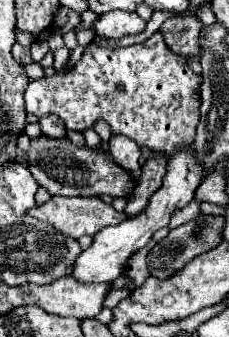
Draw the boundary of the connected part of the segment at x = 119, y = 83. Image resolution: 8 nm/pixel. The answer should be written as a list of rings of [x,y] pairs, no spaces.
[[[157,31],[148,41],[136,43],[136,45],[130,45],[130,47],[116,47],[116,49],[112,49],[112,47],[100,47],[100,45],[96,45],[94,41],[88,43],[88,45],[84,47],[82,59],[80,59],[68,73],[56,73],[50,77],[42,77],[38,79],[38,81],[30,81],[28,87],[26,87],[26,91],[24,91],[24,101],[26,101],[26,113],[34,113],[36,117],[42,117],[42,115],[46,115],[46,113],[56,113],[56,115],[66,123],[68,129],[84,131],[84,129],[92,127],[96,119],[104,119],[104,121],[110,123],[114,135],[126,135],[126,137],[134,139],[140,147],[146,145],[148,149],[156,149],[156,151],[162,151],[162,153],[168,153],[168,155],[170,155],[170,153],[176,151],[180,145],[188,145],[190,141],[194,141],[196,125],[198,125],[198,121],[200,121],[200,87],[202,87],[202,77],[200,77],[198,73],[194,73],[194,71],[186,65],[186,59],[184,59],[184,57],[172,53],[172,51],[166,47],[160,31]]]

